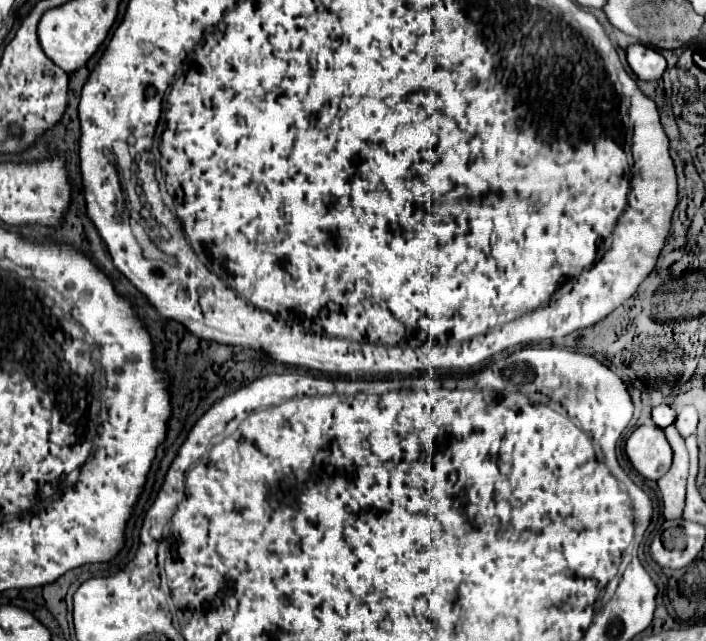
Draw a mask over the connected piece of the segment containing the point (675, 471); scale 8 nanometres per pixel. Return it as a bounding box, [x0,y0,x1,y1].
[658,424,688,520]

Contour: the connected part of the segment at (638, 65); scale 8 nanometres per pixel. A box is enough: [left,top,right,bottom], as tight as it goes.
[628,44,666,82]

